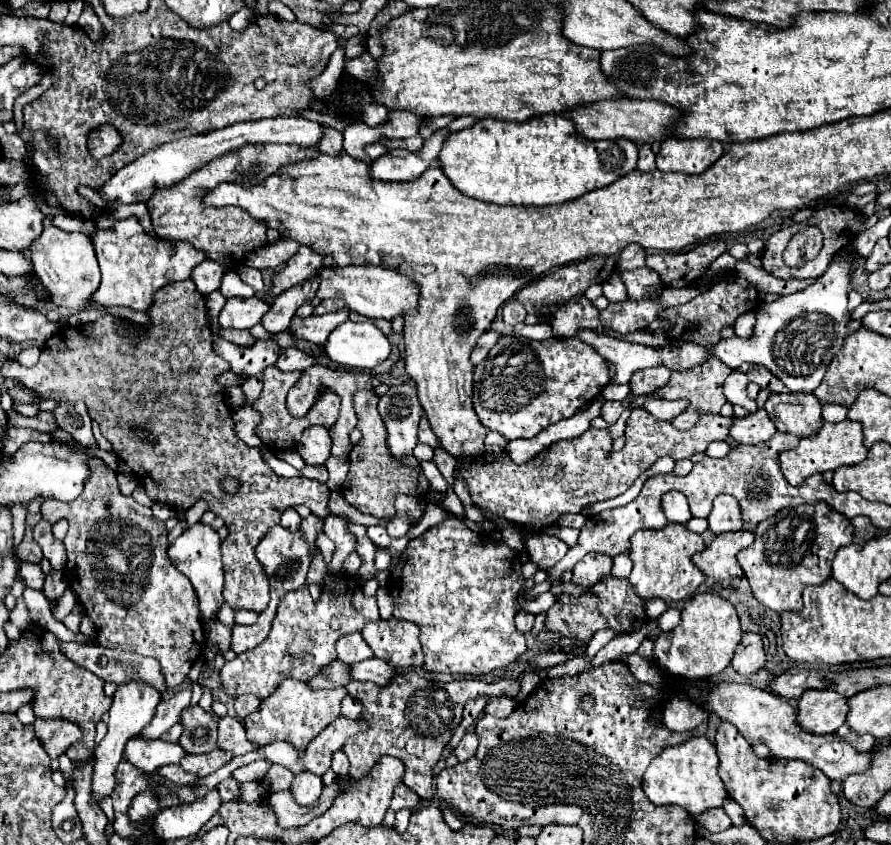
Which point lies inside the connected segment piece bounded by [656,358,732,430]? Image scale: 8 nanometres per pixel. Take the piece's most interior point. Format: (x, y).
(702, 386)

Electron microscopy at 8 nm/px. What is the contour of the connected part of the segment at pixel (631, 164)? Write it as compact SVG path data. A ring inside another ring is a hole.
M560 114L538 116L526 122L504 122L496 118L480 118L474 126L450 134L440 150L440 164L450 182L466 196L494 204L548 206L574 200L594 188L604 188L624 174L636 170L638 146L630 140L588 140L576 132L574 122Z

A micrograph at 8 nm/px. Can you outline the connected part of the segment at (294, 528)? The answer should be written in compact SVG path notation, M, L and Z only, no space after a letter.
M288 508L284 514L282 514L282 526L286 528L286 530L290 530L290 532L300 532L300 522L302 522L302 518L298 516L298 512L294 510L294 508Z

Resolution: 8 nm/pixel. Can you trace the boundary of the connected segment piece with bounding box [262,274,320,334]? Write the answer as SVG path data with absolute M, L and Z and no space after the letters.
M318 274L310 280L304 280L302 284L294 286L294 288L288 288L286 292L282 292L272 308L268 310L268 314L264 314L262 318L262 326L276 334L276 332L284 332L290 328L290 320L292 316L296 314L296 310L306 304L306 302L312 302L312 298L316 296L316 290L318 290Z

